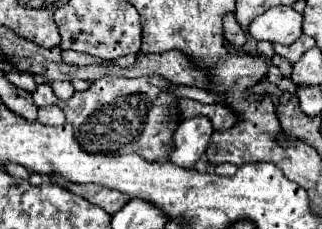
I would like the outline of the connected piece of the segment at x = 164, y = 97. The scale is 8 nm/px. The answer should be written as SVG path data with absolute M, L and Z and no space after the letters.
M105 76L105 78L97 80L89 90L75 92L69 100L59 100L53 94L51 86L41 84L33 92L33 102L37 106L57 104L65 112L67 122L75 130L75 140L81 144L81 148L85 152L91 152L91 154L129 154L129 152L135 152L141 158L145 158L147 162L161 162L161 160L167 160L167 154L171 154L173 132L179 124L179 110L177 110L179 98L173 96L171 92L167 92L169 86L171 84L165 82L165 78L161 78L161 76L139 76L139 78Z

